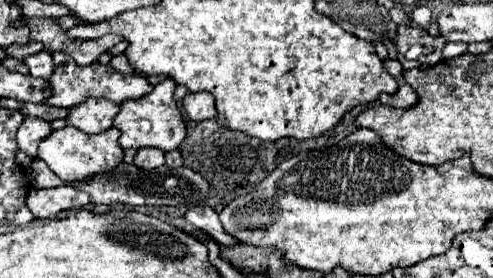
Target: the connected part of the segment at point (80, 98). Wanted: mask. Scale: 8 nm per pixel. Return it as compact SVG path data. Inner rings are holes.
M54 52L52 54L54 58L54 74L50 76L50 84L52 84L52 98L48 100L48 104L52 106L64 106L64 108L72 108L72 106L78 106L82 102L86 102L88 98L106 98L106 100L112 100L116 104L122 104L126 100L138 100L146 94L152 92L152 84L142 78L142 76L136 76L136 74L122 74L122 72L116 72L110 64L100 64L100 62L94 62L94 64L88 64L88 66L78 66L70 54L66 52Z

